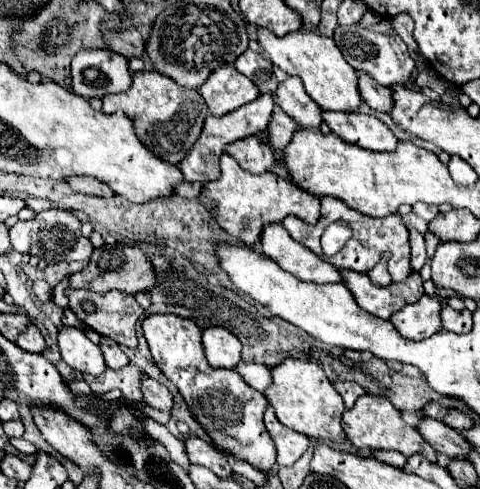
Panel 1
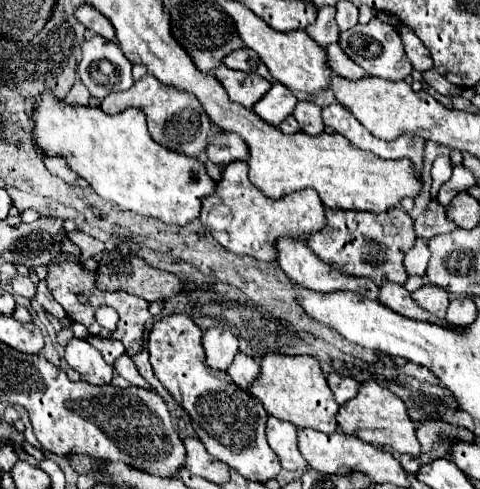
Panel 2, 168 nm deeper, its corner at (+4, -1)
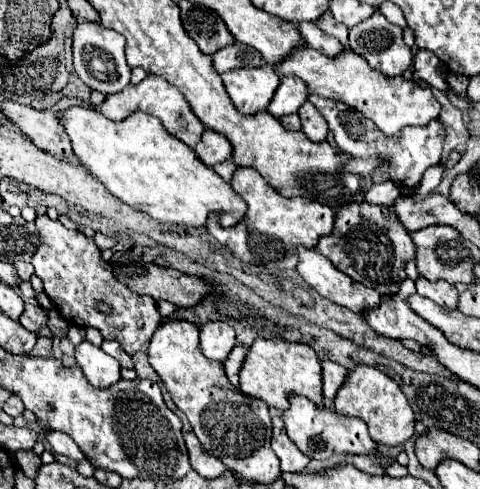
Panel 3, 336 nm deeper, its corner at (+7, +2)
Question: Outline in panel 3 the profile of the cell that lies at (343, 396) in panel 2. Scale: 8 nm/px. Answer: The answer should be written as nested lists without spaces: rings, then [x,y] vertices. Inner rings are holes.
[[[328,359],[322,361],[322,395],[324,395],[322,403],[326,407],[332,407],[334,405],[336,391],[344,383],[346,375],[348,375],[348,371],[342,365],[338,365],[334,361],[328,361]]]

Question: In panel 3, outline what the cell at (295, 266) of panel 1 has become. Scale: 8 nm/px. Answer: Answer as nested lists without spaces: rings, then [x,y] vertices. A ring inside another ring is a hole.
[[[298,249],[298,267],[296,271],[304,277],[304,281],[316,289],[322,297],[330,299],[336,305],[348,307],[356,313],[364,313],[366,309],[374,309],[380,305],[380,293],[368,289],[348,275],[340,273],[322,253],[316,249]]]

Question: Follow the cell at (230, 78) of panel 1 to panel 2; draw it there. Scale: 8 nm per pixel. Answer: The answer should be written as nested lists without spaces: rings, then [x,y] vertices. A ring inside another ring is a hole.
[[[225,64],[217,66],[211,74],[215,74],[215,78],[223,84],[223,88],[227,90],[233,102],[247,106],[247,108],[251,108],[271,88],[269,80],[257,74],[245,74],[245,72],[231,70]]]

